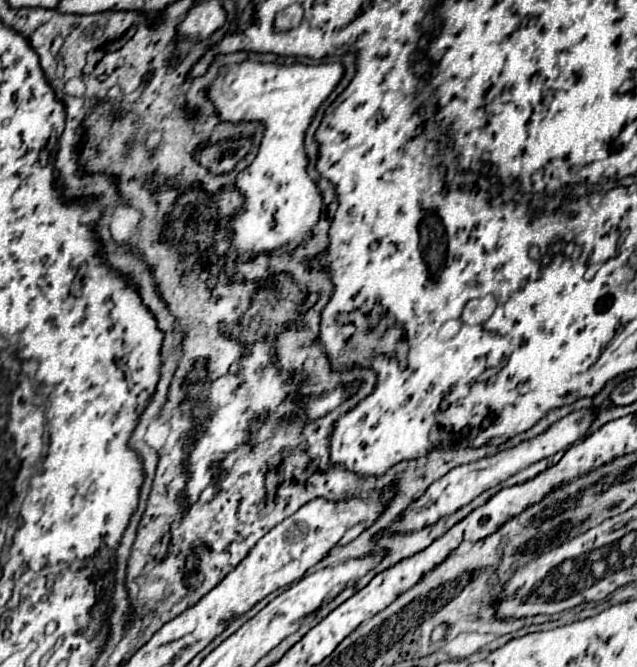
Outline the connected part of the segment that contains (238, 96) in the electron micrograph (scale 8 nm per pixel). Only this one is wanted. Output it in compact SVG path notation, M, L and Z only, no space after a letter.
M242 62L230 66L228 74L218 74L214 80L214 94L210 92L212 102L216 104L216 110L222 120L262 120L266 124L266 132L258 150L256 160L252 166L238 174L236 188L244 194L246 206L244 212L236 218L232 218L232 250L228 254L221 254L227 262L234 261L237 256L248 254L246 252L264 252L264 250L276 250L282 244L288 248L294 248L304 236L308 236L310 228L318 222L322 198L318 194L316 184L306 174L306 154L304 154L304 132L310 124L310 118L314 116L316 108L328 98L328 94L334 90L338 80L342 78L342 66L340 64L318 64L318 66L306 66L306 64L294 64L294 66L278 66L278 64L258 64L258 62Z

